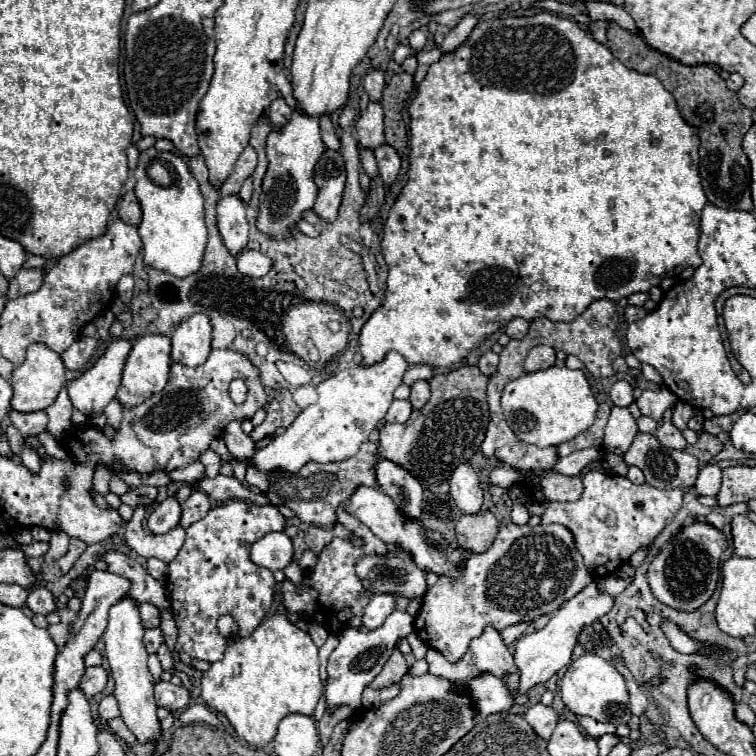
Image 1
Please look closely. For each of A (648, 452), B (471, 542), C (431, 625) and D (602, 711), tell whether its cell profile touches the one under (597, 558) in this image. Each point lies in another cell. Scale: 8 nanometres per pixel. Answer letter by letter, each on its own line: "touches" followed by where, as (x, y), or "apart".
A: touches (664, 488)
B: apart
C: touches (574, 544)
D: apart

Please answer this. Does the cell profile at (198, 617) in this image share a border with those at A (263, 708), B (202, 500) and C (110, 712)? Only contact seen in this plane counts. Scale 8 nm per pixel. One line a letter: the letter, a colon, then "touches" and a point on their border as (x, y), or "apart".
A: touches (236, 639)
B: touches (200, 519)
C: apart

